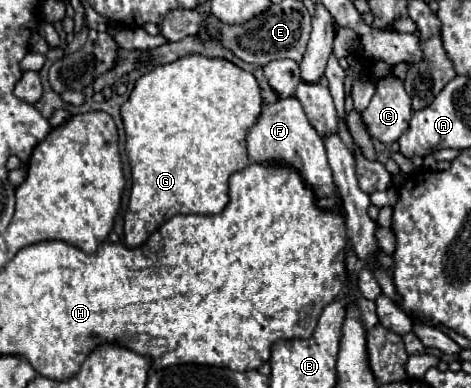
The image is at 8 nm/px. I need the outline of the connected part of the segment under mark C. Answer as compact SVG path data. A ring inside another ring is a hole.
M383 62L371 66L371 78L377 92L361 114L369 134L381 142L395 142L407 128L413 114L411 98L403 90L403 82L391 74L391 68Z

